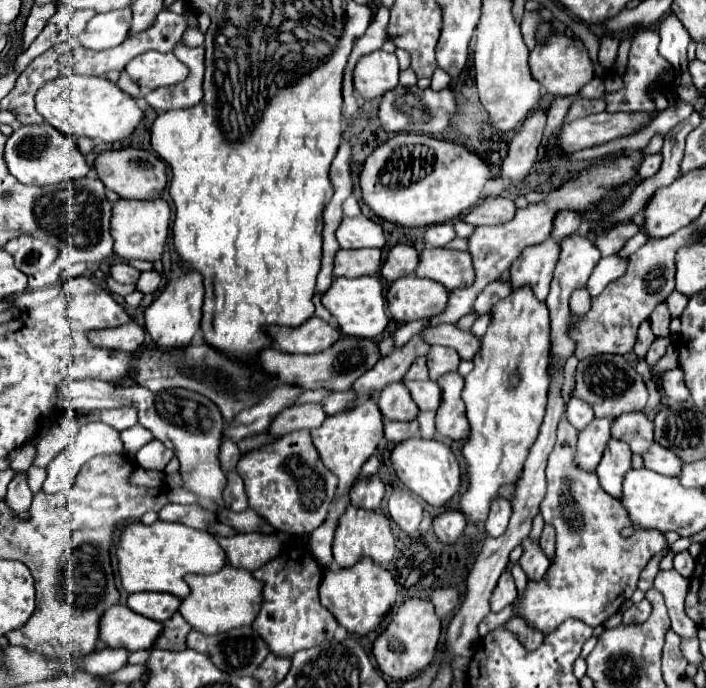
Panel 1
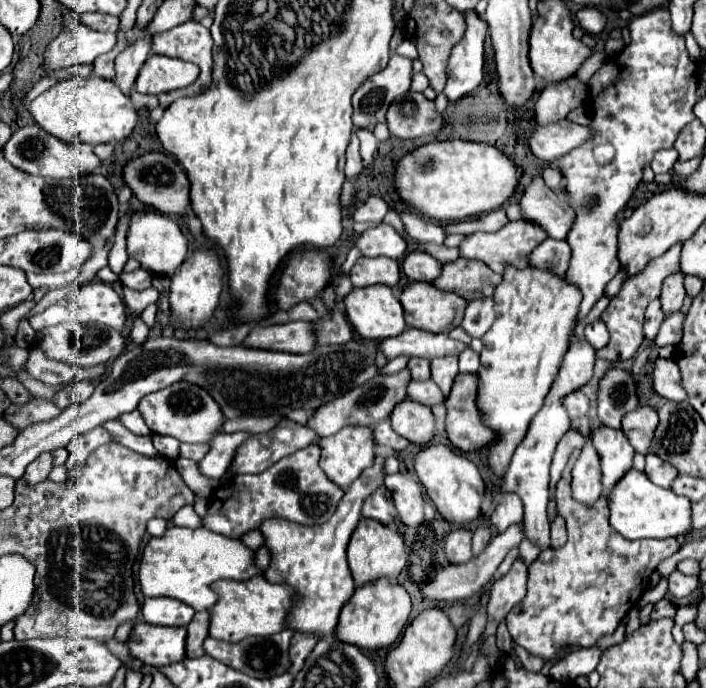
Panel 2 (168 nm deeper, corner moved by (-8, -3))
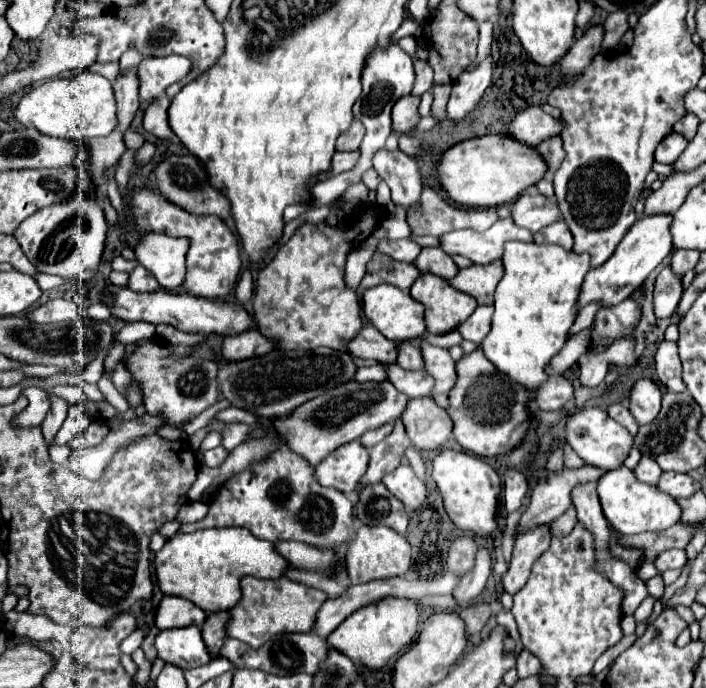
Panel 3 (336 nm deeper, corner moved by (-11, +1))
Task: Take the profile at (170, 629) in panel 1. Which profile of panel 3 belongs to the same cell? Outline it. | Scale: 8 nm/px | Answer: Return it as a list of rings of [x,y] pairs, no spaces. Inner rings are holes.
[[[215,612],[209,614],[205,624],[203,624],[203,640],[209,648],[211,654],[219,654],[219,648],[223,646],[223,640],[227,638],[227,622],[229,622],[229,612]]]

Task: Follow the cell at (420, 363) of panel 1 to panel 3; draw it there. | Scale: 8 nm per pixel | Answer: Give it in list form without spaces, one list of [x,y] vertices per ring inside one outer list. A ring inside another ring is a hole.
[[[403,342],[395,362],[401,368],[405,368],[405,370],[419,370],[419,368],[423,368],[423,356],[421,356],[419,346],[413,346],[411,342]]]

